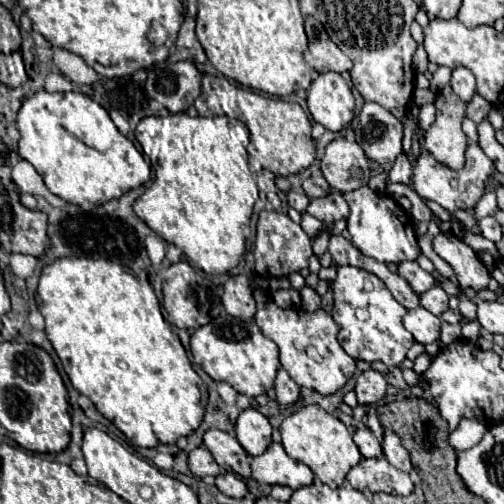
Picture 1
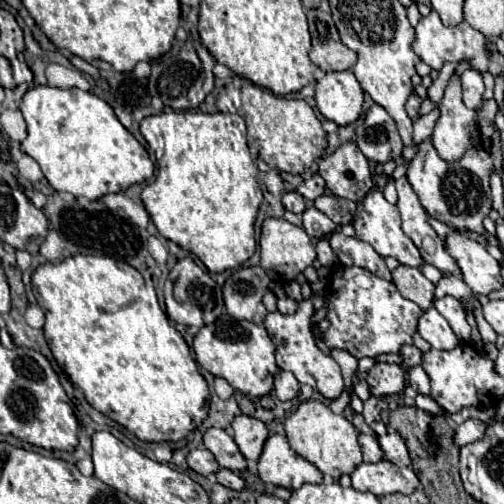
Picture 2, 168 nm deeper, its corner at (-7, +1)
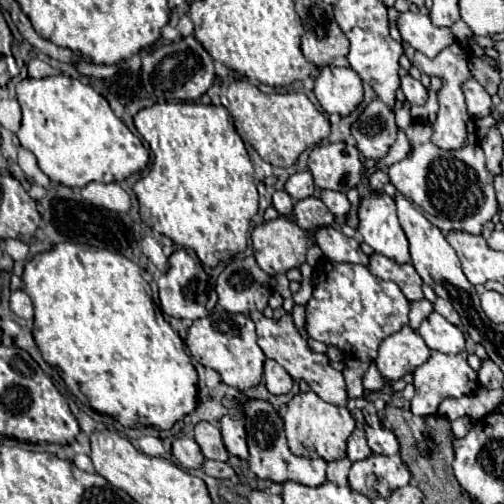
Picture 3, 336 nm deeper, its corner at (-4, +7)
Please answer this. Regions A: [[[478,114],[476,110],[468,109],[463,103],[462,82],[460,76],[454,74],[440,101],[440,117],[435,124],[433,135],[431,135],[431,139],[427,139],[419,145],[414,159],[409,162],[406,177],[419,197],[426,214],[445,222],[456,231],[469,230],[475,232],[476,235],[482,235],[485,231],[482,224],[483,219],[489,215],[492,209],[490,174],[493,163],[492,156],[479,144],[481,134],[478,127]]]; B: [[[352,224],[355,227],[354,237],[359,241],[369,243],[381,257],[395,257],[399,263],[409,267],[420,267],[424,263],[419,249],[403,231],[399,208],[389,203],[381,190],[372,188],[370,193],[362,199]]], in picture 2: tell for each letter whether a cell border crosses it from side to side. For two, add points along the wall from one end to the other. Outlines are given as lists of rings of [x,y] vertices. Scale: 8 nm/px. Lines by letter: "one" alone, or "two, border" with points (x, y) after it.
A: two, border (430, 139), (436, 152), (447, 161), (458, 160), (470, 147), (479, 144)
B: one

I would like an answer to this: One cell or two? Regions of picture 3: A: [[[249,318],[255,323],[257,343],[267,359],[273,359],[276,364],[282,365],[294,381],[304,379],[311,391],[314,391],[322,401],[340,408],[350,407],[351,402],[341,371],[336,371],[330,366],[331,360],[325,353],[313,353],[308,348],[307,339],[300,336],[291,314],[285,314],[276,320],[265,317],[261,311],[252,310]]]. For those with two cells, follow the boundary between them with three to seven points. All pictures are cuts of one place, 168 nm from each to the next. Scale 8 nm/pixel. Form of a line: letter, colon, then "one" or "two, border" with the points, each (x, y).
A: one

